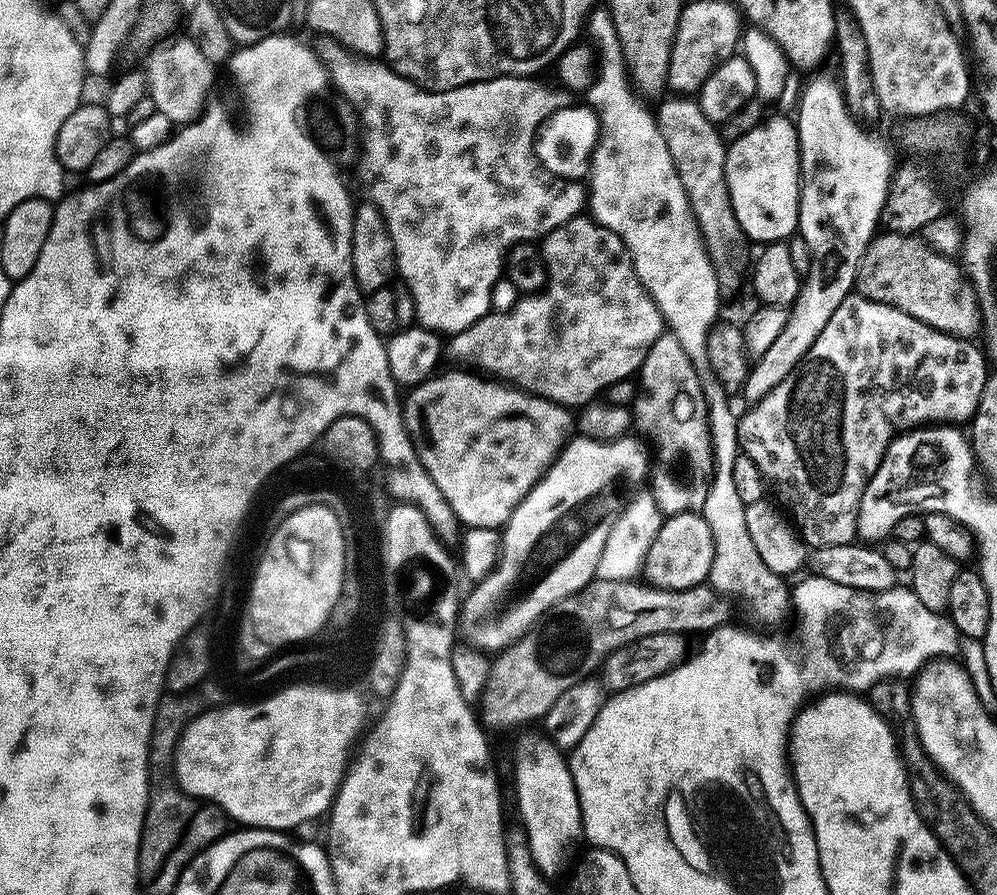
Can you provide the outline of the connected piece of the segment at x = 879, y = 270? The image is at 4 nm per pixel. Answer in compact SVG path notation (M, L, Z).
M888 232L863 249L855 291L867 300L889 304L952 336L972 338L981 327L977 297L971 285L962 286L955 263L910 234Z

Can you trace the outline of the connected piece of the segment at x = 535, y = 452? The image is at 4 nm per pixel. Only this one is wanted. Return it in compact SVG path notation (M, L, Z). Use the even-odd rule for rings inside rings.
M472 370L456 371L460 372L441 371L416 385L410 392L412 404L405 403L402 411L422 466L445 496L459 523L464 526L473 523L472 500L477 500L488 507L480 512L479 527L495 529L500 512L501 517L511 516L524 500L524 495L552 467L552 461L559 456L561 448L569 439L568 427L572 420L568 417L569 409L563 404L544 400L541 396L531 395L515 386L489 382L483 375Z

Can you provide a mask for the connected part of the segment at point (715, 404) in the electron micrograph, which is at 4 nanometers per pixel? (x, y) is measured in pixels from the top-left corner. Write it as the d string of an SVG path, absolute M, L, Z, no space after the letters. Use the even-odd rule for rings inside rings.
M708 378L708 381L705 379L702 387L708 403L708 429L712 435L712 457L716 467L702 509L704 520L710 526L710 534L714 538L714 558L708 580L716 586L720 586L724 580L723 591L733 601L741 600L758 623L780 624L787 618L788 612L790 614L790 588L789 585L784 585L787 584L785 577L774 574L774 570L770 570L770 566L762 562L758 549L750 538L750 530L746 530L746 500L745 497L740 497L735 476L740 432L736 429L736 416L728 405L729 393L712 378Z

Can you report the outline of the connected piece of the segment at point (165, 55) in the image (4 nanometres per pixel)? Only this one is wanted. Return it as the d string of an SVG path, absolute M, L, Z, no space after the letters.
M181 38L177 44L154 53L148 60L146 71L150 99L157 112L166 114L166 118L170 118L176 126L191 124L200 119L209 103L208 95L216 84L218 68L210 62L210 58L206 58L206 54L202 54L202 50L198 50L193 40Z

